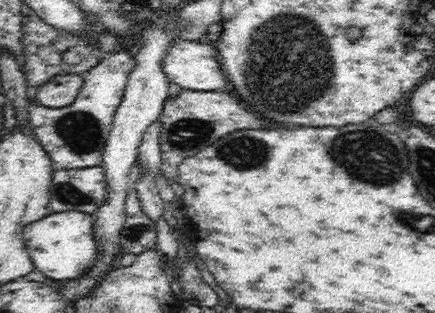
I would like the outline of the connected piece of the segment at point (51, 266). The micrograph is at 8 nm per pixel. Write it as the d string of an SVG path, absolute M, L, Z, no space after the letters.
M63 211L29 223L23 231L26 251L34 261L34 267L50 279L70 280L90 271L98 261L98 246L94 238L94 214L81 211Z

